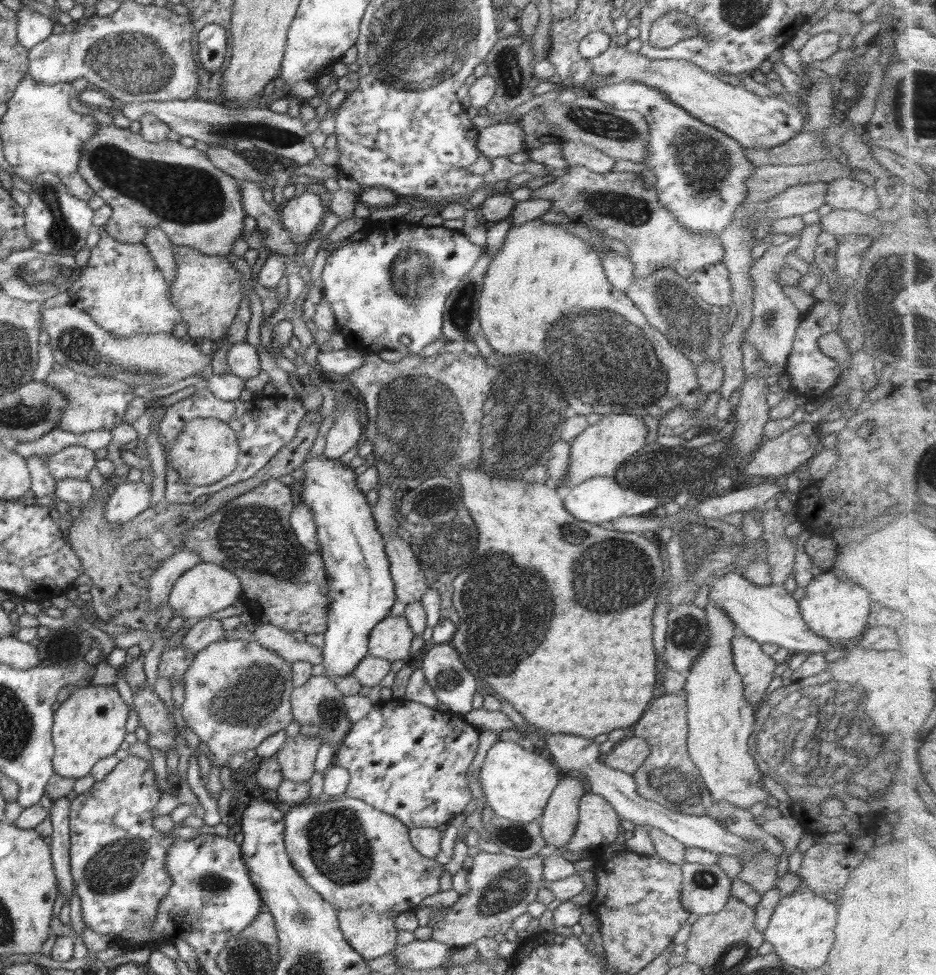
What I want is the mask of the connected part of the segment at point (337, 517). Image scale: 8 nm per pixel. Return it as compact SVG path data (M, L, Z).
M318 455L303 464L303 473L301 502L313 512L330 599L327 629L323 633L325 643L321 648L323 674L343 677L351 675L367 655L369 634L375 624L390 615L397 594L384 541L371 513L372 506L358 488L354 471L340 460Z

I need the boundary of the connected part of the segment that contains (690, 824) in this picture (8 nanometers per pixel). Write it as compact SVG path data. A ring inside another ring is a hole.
M539 733L540 737L544 739L548 750L552 753L554 761L556 761L555 765L562 775L586 775L588 777L588 789L593 794L602 796L618 813L620 820L630 821L634 825L648 825L661 829L665 834L672 836L687 847L701 848L717 855L727 854L738 857L751 848L752 842L750 840L730 833L716 819L712 819L709 816L693 816L674 812L661 806L656 801L643 798L637 792L632 775L616 770L609 765L604 766L604 763L599 760L600 739L586 738L573 734Z

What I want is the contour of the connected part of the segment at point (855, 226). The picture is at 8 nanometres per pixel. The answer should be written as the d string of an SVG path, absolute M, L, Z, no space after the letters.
M833 209L825 216L820 216L822 231L840 235L874 234L877 235L882 223L871 215L865 215L858 211Z

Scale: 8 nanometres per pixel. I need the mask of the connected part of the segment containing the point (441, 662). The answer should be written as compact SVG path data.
M435 643L430 648L425 648L426 654L421 662L426 682L432 687L433 693L448 710L453 713L465 715L473 709L473 696L476 686L480 683L460 660L458 651L449 643Z

